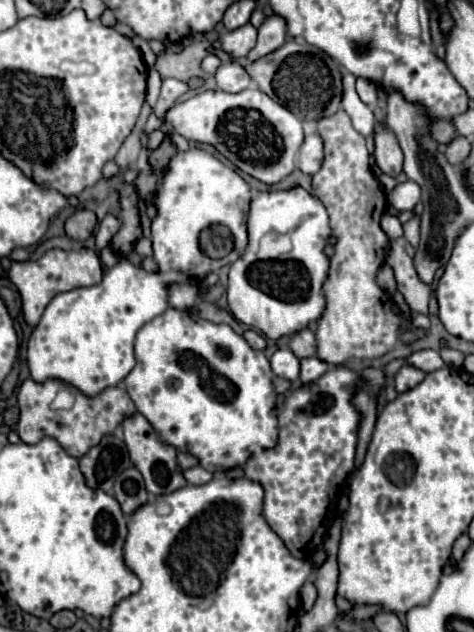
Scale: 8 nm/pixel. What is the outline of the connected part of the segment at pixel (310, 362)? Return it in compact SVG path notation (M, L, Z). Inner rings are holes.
M308 357L308 359L300 361L300 381L304 385L310 381L316 381L326 371L328 371L328 365L324 361L320 361L318 357Z

